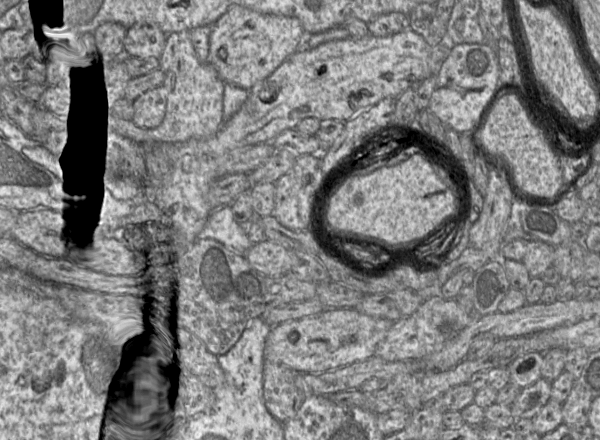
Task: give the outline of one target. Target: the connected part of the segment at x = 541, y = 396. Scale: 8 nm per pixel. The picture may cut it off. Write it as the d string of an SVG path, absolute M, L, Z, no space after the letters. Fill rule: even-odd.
M539 379L534 384L521 389L509 406L515 419L533 419L551 399L551 382Z

